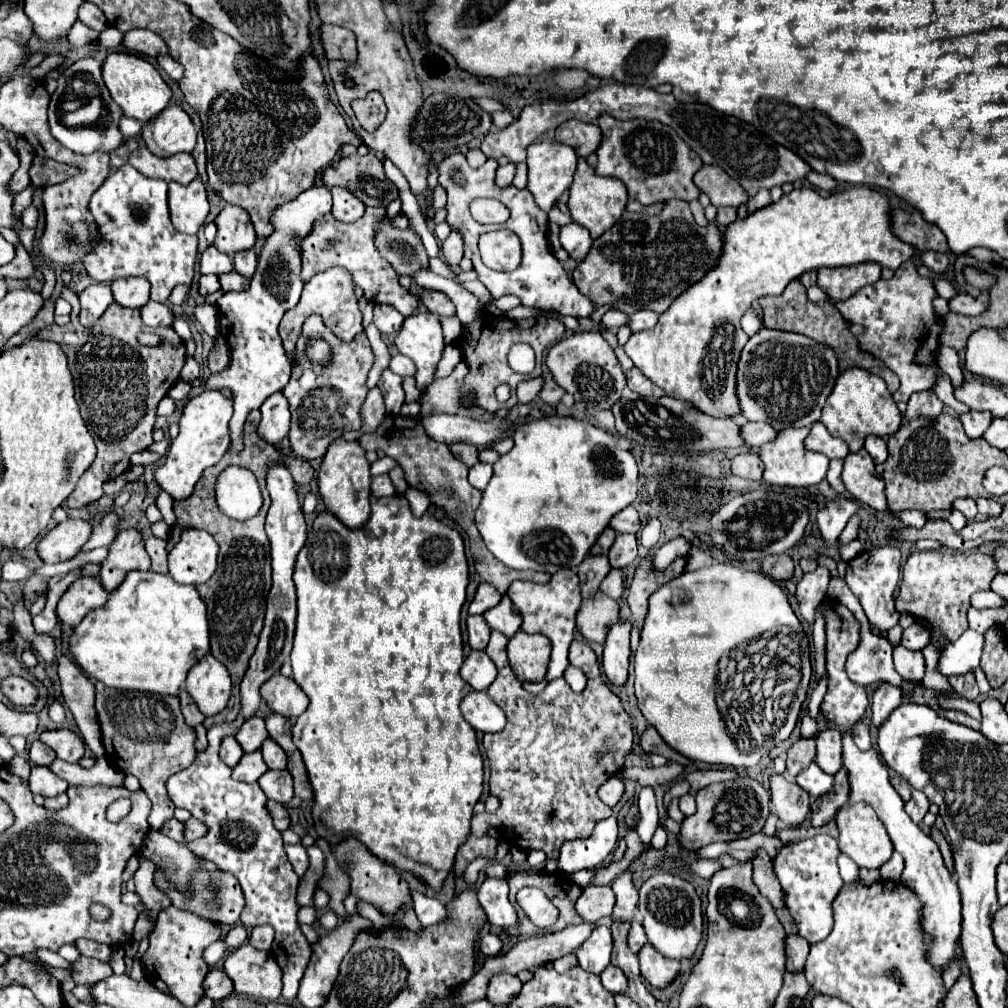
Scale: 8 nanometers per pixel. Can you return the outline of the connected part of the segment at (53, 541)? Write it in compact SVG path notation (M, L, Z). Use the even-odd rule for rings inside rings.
M68 518L54 526L50 532L46 532L46 536L36 546L36 552L42 562L66 562L82 550L90 534L92 526L86 520Z

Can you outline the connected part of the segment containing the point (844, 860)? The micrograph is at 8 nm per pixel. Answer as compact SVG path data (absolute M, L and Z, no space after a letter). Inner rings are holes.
M846 854L838 856L838 866L840 866L840 876L844 878L844 882L854 882L854 876L858 876L858 866Z

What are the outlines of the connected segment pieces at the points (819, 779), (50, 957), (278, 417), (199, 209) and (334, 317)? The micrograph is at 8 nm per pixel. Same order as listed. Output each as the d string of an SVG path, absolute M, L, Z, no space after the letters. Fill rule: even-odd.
M812 762L806 770L802 770L798 776L796 776L796 784L800 788L804 788L812 798L818 798L822 794L826 794L830 788L832 788L832 776L822 772L820 766L816 762Z
M38 950L38 952L34 952L42 962L46 962L46 964L50 964L50 966L54 966L54 968L66 968L66 970L70 970L70 962L68 960L64 960L62 956L58 956L58 954L54 954L54 952L42 952L42 950Z
M282 392L272 394L264 400L260 406L262 420L258 426L258 432L268 444L280 442L288 430L290 430L290 412L288 412L288 400L284 398Z
M200 178L182 186L178 182L168 184L168 208L172 224L178 232L196 234L204 224L210 204L206 198L206 188Z
M330 268L326 272L320 272L316 274L314 278L310 278L306 284L304 284L304 290L302 290L302 296L300 296L300 302L290 308L282 322L280 322L280 336L282 336L282 342L284 342L284 348L288 352L288 356L294 360L296 358L296 340L300 336L300 330L302 330L302 324L304 320L310 316L310 314L320 314L324 324L342 340L350 342L354 340L354 336L358 332L362 332L362 312L358 308L358 298L354 294L354 282L352 282L352 276L350 272L346 272L344 268Z

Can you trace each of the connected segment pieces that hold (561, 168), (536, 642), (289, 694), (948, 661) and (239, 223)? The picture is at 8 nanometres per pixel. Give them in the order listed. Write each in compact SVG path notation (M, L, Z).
M534 142L528 146L528 190L544 212L550 212L554 202L570 188L576 160L574 148L566 144Z
M518 632L508 642L508 660L522 682L540 682L550 662L550 640L544 634Z
M276 674L264 682L260 694L272 712L286 718L298 718L308 708L308 696L302 688L292 678L282 674Z
M967 629L956 642L950 642L940 650L936 670L946 678L972 672L980 662L983 646L984 635Z
M228 204L216 216L216 226L218 226L218 234L216 234L214 246L220 252L226 252L228 256L234 256L240 250L254 248L256 232L254 232L250 216L244 208Z

